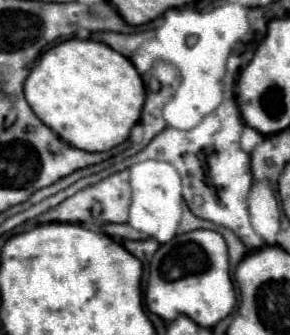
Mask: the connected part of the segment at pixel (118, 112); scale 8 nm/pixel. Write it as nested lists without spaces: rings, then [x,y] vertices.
[[[69,39],[53,49],[49,49],[31,69],[27,81],[25,81],[25,97],[31,105],[33,113],[51,127],[65,143],[83,149],[83,151],[109,151],[111,147],[123,143],[131,127],[139,121],[143,101],[145,101],[145,85],[141,75],[137,73],[131,59],[125,59],[125,55],[113,51],[111,47],[105,47],[101,41],[91,39]]]

